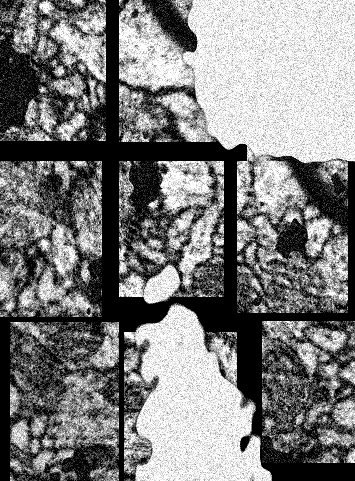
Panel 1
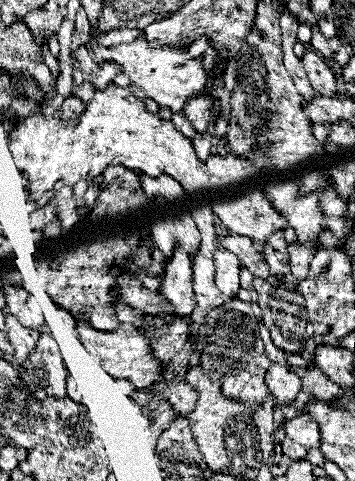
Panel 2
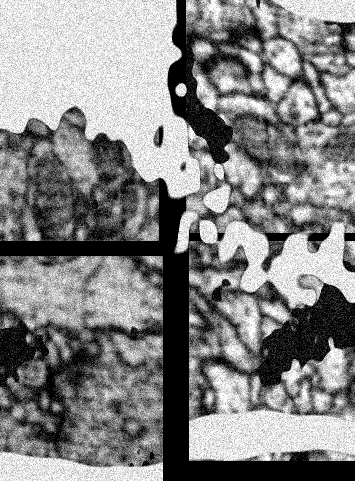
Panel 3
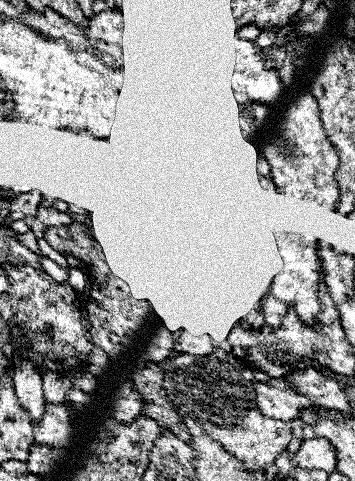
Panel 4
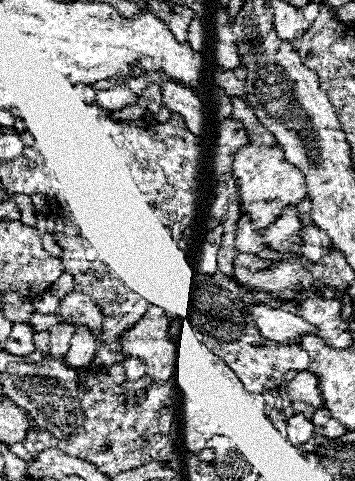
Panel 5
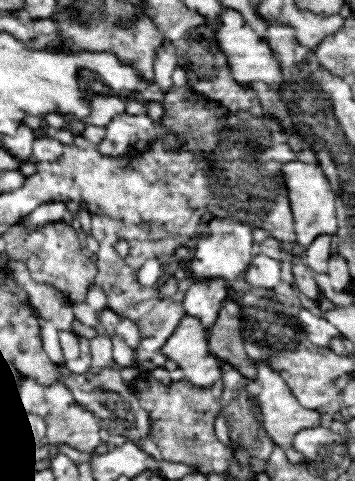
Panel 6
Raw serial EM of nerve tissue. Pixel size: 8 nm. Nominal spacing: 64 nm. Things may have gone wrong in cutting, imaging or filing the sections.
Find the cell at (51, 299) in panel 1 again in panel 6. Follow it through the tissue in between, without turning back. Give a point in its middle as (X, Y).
(101, 346)

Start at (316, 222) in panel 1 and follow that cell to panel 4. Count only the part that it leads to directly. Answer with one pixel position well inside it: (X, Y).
(273, 312)

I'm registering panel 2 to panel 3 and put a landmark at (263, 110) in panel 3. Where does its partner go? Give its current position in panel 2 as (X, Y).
(10, 371)

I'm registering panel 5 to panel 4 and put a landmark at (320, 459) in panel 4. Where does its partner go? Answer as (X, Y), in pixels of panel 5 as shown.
(310, 391)

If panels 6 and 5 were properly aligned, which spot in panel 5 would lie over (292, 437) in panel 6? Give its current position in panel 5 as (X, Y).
(211, 436)

